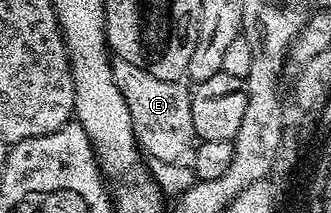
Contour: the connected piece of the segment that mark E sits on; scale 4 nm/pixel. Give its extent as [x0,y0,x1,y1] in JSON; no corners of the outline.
[112,59,197,162]

